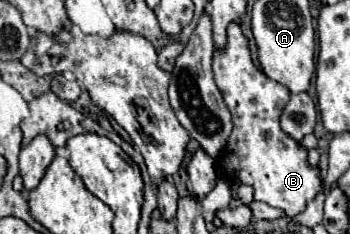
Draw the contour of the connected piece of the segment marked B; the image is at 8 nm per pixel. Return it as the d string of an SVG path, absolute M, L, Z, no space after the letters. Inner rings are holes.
M239 23L227 27L225 49L213 51L213 73L233 121L231 137L215 161L217 173L231 183L239 181L241 185L251 185L255 201L279 207L289 217L303 213L307 203L323 191L321 169L309 165L303 143L281 129L279 117L291 93L285 85L269 79L259 67L255 67L249 41Z

